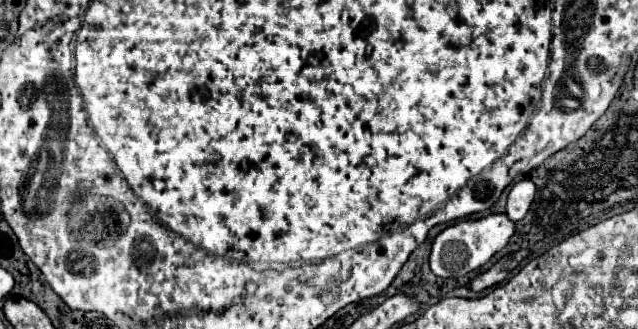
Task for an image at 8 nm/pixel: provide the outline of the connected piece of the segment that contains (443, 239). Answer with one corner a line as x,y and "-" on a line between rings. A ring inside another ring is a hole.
505,213
487,215
483,219
473,219
473,221
471,219
459,221
435,237
431,257
429,257
431,271
441,279
465,277
467,273
485,265
497,251
501,251
509,243
513,233
515,233
515,223
509,221

